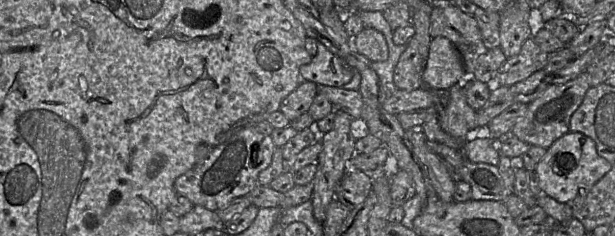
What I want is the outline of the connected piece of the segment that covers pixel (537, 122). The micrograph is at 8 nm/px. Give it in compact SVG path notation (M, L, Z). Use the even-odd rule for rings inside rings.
M586 71L565 84L551 84L542 94L528 104L524 118L514 125L511 134L532 146L548 149L555 141L570 132L571 117L580 107L591 87L590 76Z

